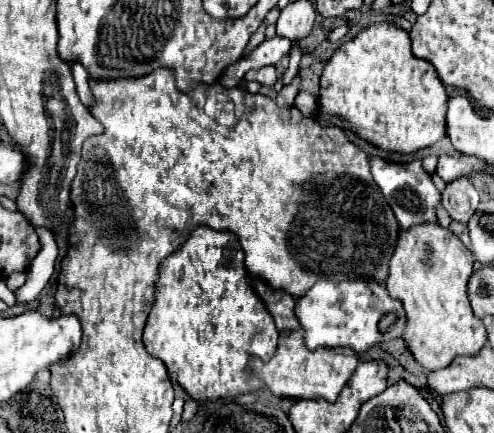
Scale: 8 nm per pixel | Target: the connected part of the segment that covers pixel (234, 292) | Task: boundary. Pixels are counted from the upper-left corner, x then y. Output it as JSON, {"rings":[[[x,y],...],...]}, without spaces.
{"rings":[[[205,224],[197,226],[193,234],[189,234],[189,238],[179,246],[179,250],[171,252],[169,258],[161,262],[143,342],[149,354],[161,358],[169,374],[173,374],[175,380],[197,402],[203,404],[207,400],[233,398],[237,394],[263,388],[263,382],[247,366],[249,356],[269,360],[277,350],[277,340],[279,330],[275,326],[275,320],[249,284],[249,272],[245,270],[245,252],[237,234],[217,232]]]}

